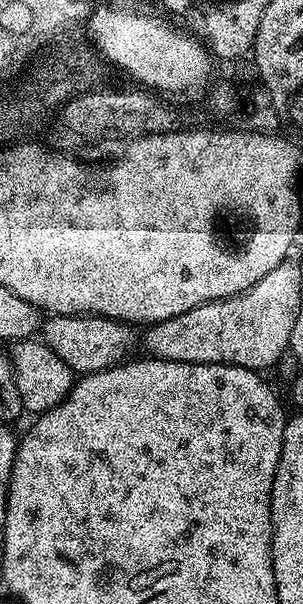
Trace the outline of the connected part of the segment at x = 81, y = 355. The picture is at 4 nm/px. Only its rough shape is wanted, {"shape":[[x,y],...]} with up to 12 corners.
{"shape":[[52,314],[44,343],[89,376],[129,355],[129,325]]}

